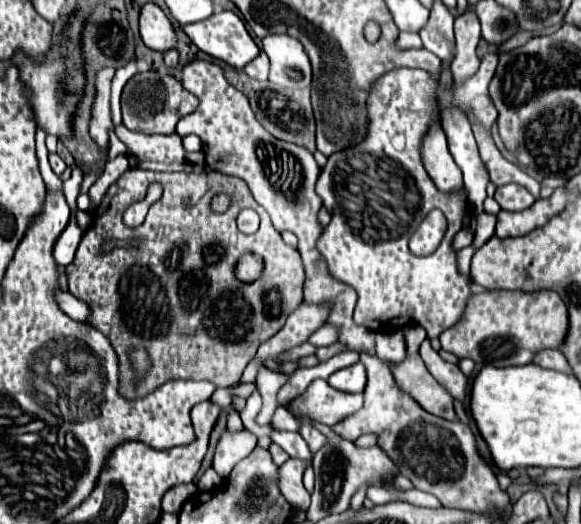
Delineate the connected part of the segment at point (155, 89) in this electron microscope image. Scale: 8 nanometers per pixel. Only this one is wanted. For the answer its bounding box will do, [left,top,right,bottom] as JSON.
[121,70,199,134]

